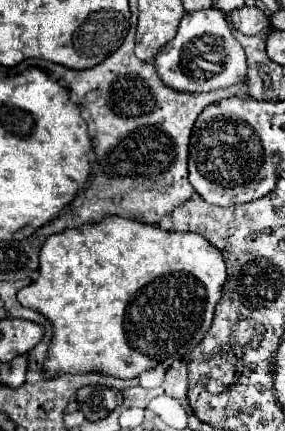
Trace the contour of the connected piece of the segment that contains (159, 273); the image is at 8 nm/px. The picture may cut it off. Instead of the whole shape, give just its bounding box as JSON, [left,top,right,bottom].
[18,216,226,380]

